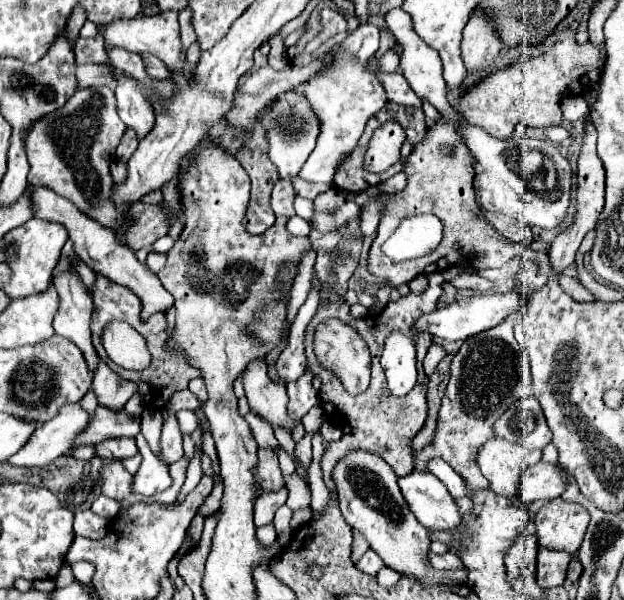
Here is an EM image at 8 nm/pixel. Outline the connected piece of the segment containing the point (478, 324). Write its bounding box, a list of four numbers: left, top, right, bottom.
[415,291,527,341]

